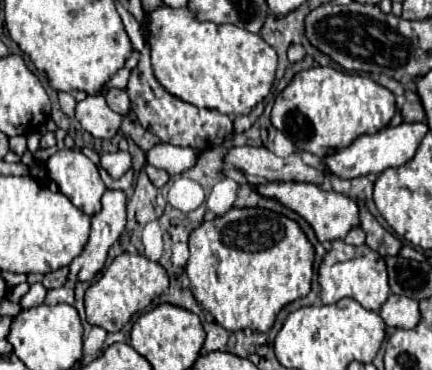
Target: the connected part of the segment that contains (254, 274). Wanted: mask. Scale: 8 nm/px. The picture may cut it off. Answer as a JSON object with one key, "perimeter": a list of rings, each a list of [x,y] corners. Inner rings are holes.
{"perimeter":[[[232,207],[228,213],[196,227],[190,233],[188,249],[190,259],[186,263],[186,273],[190,279],[190,289],[196,301],[210,311],[214,321],[228,331],[268,331],[284,305],[310,293],[314,273],[314,245],[308,241],[300,225],[286,215],[262,207]]]}

